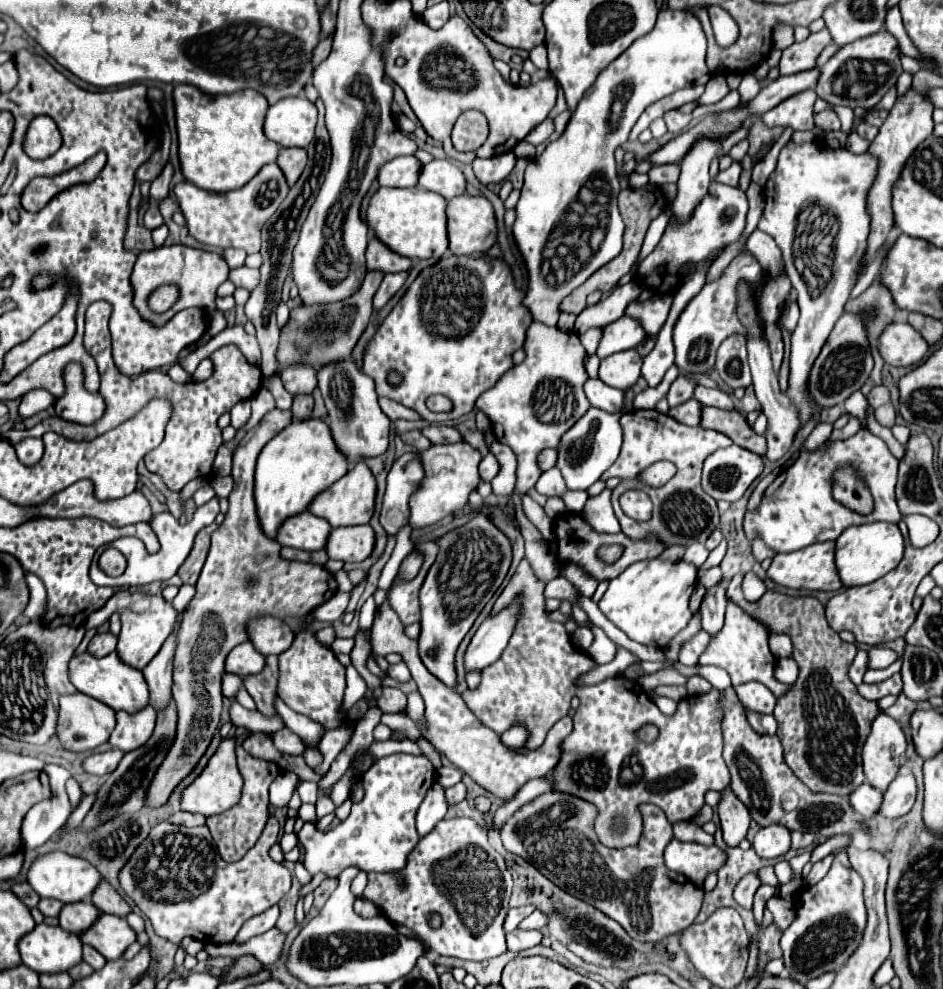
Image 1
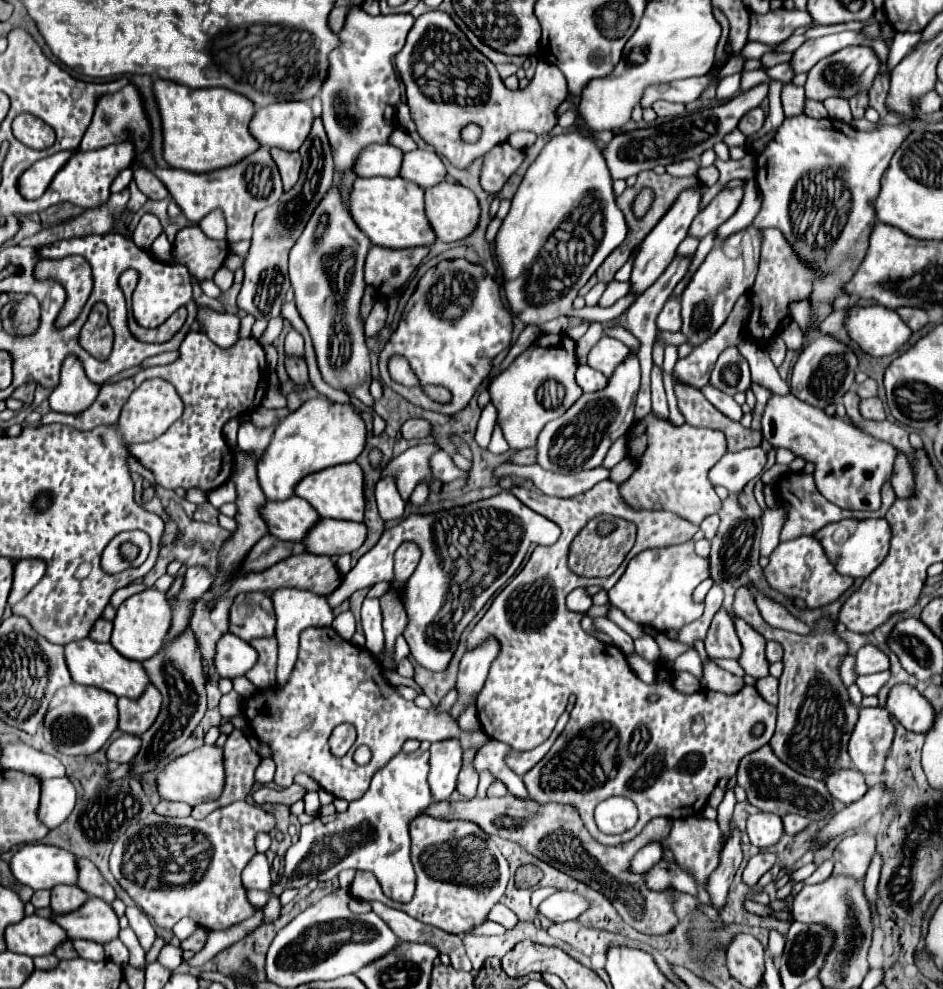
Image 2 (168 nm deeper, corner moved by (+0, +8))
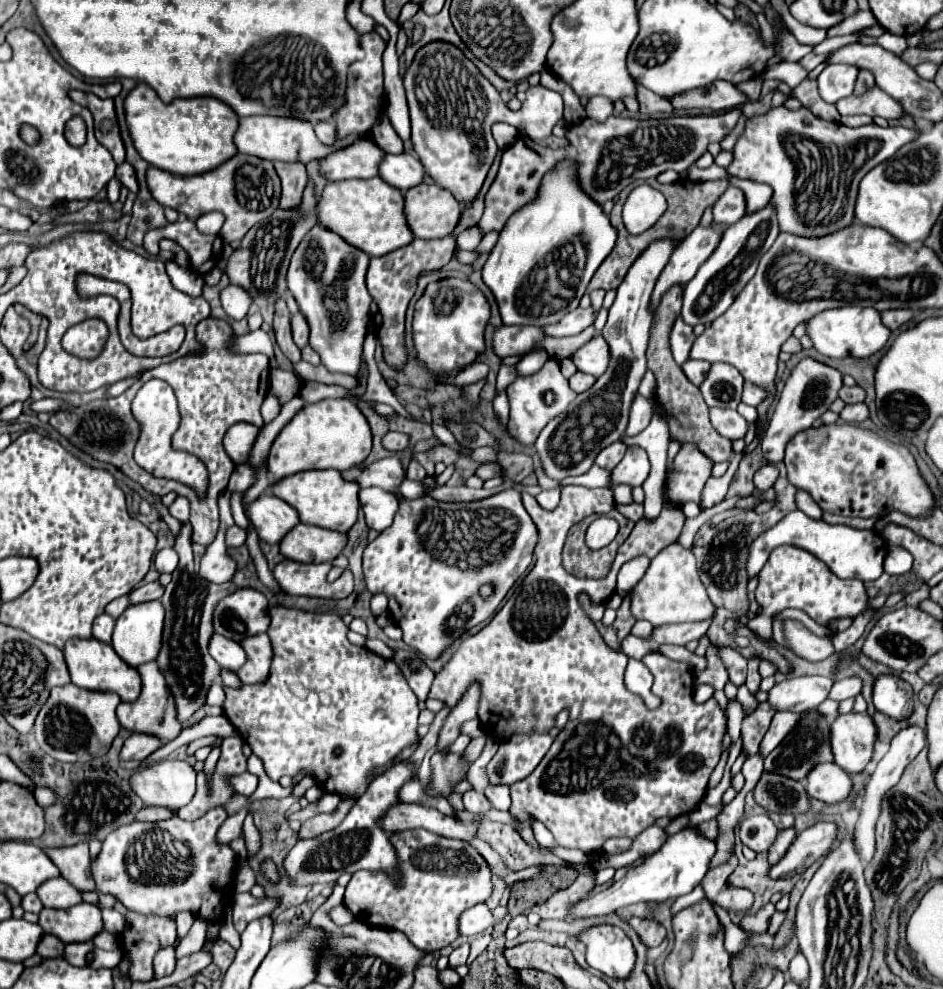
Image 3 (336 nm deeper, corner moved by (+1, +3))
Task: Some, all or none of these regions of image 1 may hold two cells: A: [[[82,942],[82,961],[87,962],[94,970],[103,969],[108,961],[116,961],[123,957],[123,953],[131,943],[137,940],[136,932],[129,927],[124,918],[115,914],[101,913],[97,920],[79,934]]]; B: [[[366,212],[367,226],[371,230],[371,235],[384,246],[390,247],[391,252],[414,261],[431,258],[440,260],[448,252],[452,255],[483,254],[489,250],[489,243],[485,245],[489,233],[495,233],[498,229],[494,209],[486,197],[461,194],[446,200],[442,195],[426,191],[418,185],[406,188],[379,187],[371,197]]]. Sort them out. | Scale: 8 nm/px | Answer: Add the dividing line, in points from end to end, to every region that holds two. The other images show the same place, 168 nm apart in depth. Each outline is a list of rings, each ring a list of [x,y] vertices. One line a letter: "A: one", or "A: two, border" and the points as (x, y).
A: two, border (82, 944), (90, 944), (107, 962)
B: two, border (446, 200), (445, 219), (448, 251)

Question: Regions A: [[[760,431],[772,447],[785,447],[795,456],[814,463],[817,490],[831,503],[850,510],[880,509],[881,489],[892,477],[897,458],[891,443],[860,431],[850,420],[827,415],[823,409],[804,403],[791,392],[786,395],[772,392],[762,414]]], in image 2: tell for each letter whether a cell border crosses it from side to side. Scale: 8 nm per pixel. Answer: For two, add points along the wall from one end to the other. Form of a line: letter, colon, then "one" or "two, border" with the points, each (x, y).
A: one

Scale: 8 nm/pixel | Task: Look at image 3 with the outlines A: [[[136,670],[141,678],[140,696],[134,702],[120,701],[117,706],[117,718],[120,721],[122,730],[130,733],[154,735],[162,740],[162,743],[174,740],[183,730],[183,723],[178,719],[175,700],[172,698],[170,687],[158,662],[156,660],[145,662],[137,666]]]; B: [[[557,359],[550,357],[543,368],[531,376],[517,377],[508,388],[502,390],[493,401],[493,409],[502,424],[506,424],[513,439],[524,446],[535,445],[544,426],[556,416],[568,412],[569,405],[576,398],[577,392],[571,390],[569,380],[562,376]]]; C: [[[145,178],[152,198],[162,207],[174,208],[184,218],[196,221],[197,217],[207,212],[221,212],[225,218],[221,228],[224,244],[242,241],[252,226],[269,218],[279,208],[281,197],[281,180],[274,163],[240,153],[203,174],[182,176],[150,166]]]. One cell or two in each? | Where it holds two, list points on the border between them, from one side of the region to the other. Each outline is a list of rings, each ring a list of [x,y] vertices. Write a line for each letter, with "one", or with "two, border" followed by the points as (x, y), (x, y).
A: one
B: two, border (505, 391), (509, 405), (507, 423)
C: one

